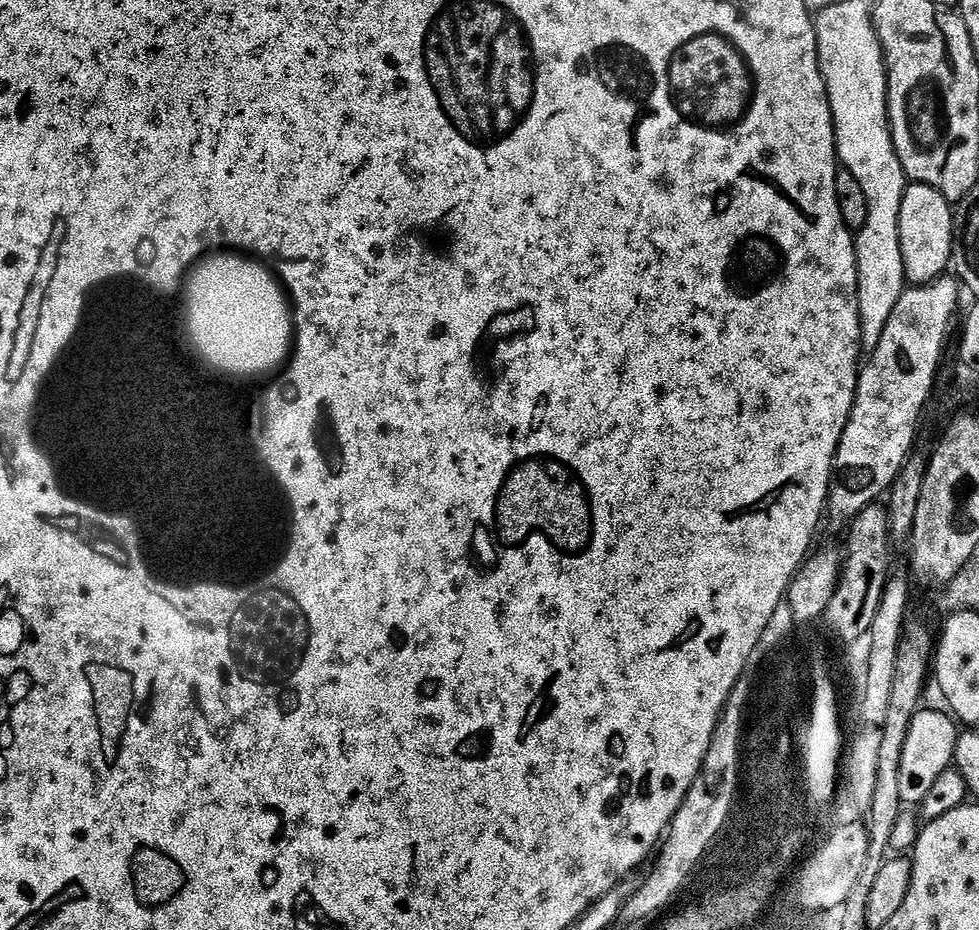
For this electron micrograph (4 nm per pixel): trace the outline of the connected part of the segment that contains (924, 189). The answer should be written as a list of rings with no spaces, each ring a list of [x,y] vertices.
[[[909,183],[904,189],[902,210],[898,214],[898,230],[902,242],[904,275],[913,285],[939,280],[949,271],[954,260],[954,208],[942,193],[925,184]]]

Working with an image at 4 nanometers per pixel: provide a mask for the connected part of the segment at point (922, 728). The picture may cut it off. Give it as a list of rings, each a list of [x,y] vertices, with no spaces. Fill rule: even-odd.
[[[922,708],[916,712],[903,744],[902,762],[899,764],[898,790],[903,805],[921,805],[936,779],[951,767],[959,733],[957,721],[945,711]]]

